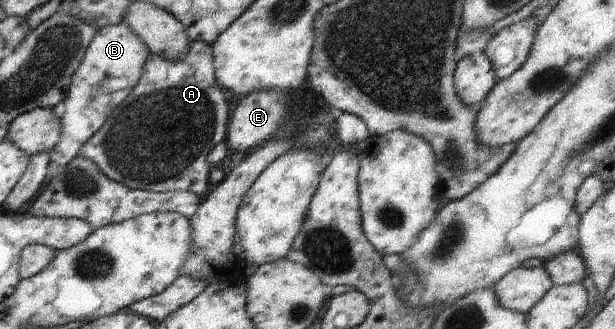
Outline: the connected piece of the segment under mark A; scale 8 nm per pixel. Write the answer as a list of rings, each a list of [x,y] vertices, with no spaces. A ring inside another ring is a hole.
[[[193,40],[189,45],[187,54],[180,60],[167,60],[165,57],[150,54],[143,67],[142,75],[138,83],[132,88],[130,95],[118,106],[112,110],[112,113],[107,117],[104,125],[80,148],[79,155],[89,159],[96,164],[106,177],[109,177],[115,182],[123,183],[126,187],[133,190],[150,190],[153,192],[173,192],[176,190],[186,190],[198,194],[201,201],[208,195],[212,185],[209,181],[209,173],[211,172],[210,165],[207,163],[207,157],[212,148],[220,142],[226,142],[226,132],[228,120],[230,117],[230,107],[228,101],[224,97],[224,90],[217,82],[215,76],[215,67],[213,66],[213,55],[211,45],[207,43]]]

